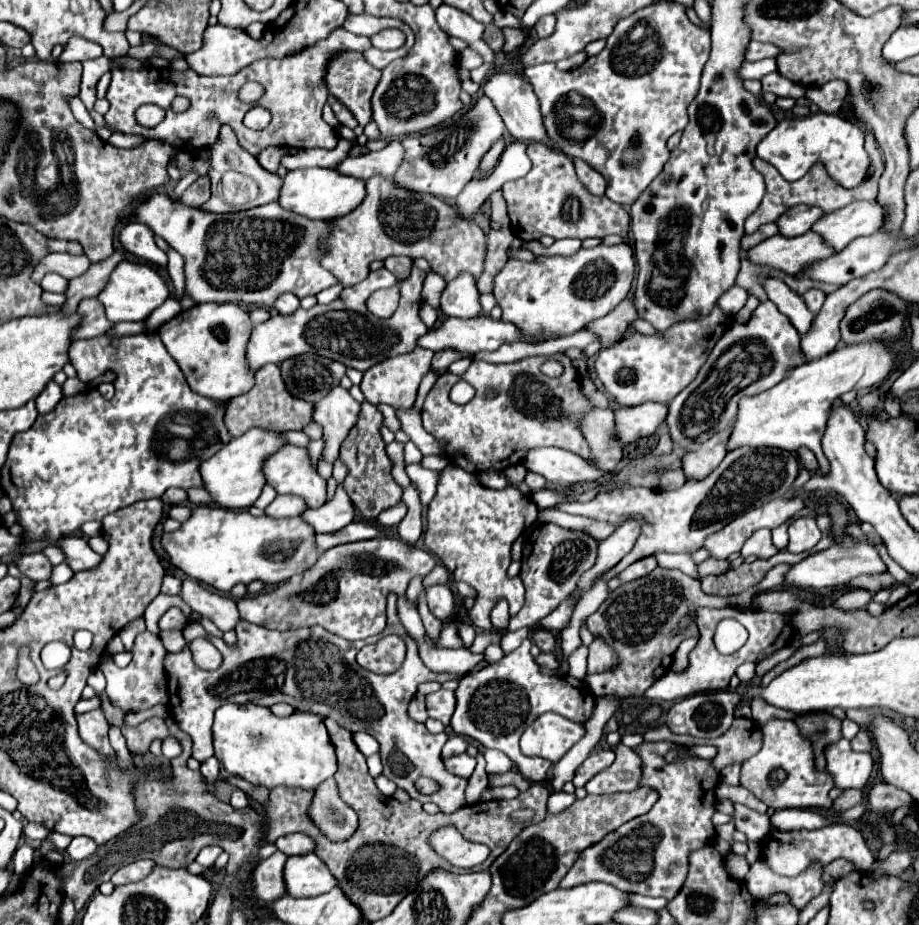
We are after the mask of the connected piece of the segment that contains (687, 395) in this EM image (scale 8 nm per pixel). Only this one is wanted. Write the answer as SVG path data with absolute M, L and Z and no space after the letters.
M761 302L751 314L749 322L731 322L719 342L713 346L709 358L701 366L695 380L685 386L669 404L667 426L675 444L689 448L693 442L705 442L713 434L731 426L737 414L737 402L743 396L759 394L781 382L789 370L805 364L801 352L801 336L793 330L793 324L773 306L773 302Z

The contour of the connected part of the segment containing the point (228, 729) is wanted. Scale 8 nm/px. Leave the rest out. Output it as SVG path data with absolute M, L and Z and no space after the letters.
M225 704L215 710L213 722L215 758L229 776L243 778L253 786L273 790L277 786L315 790L335 774L335 750L323 718L309 712L295 712L287 718L275 716L257 704Z

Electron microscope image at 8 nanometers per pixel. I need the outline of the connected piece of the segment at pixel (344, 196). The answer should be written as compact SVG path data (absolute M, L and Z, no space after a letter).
M305 168L305 170L291 170L285 174L277 202L281 208L291 210L299 216L305 216L311 220L331 220L359 206L363 196L365 196L363 180L337 174L331 168Z

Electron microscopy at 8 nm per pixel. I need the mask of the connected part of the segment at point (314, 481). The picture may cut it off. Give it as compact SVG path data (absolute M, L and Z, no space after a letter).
M281 446L263 464L263 476L277 494L301 496L309 508L325 504L325 480L311 468L305 448Z

